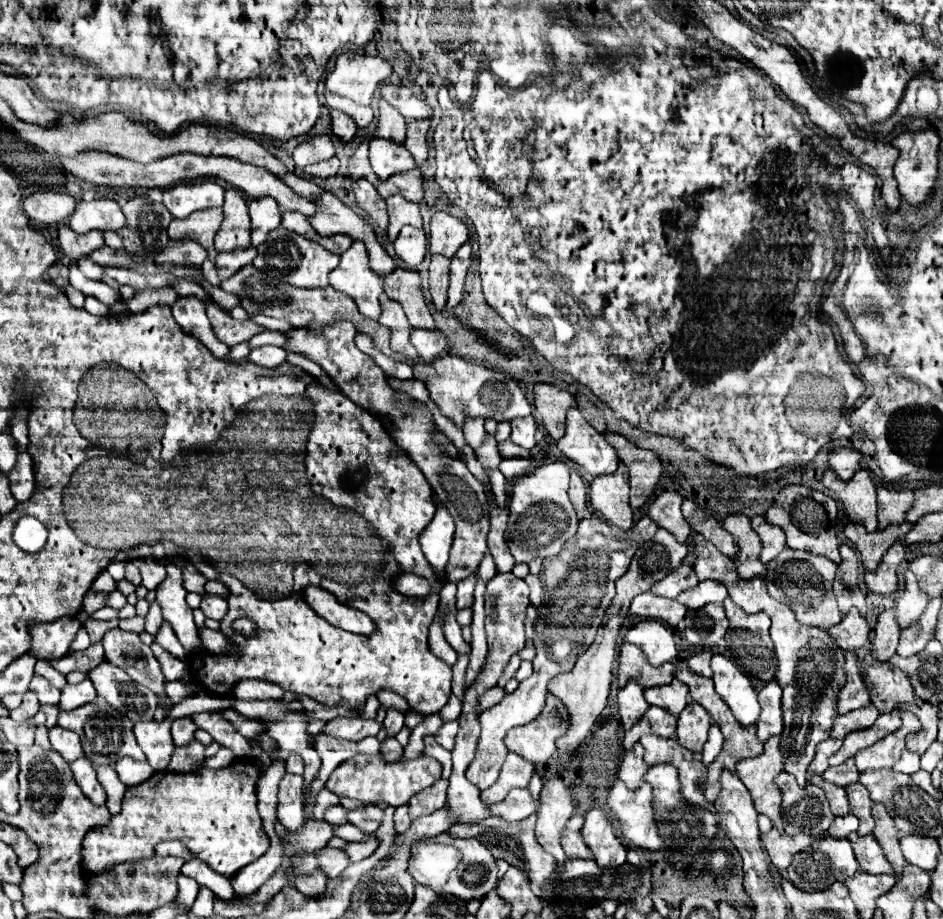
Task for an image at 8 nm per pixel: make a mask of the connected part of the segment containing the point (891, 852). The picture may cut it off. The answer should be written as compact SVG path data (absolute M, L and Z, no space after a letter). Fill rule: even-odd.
M874 804L872 808L872 818L876 820L876 828L874 828L874 836L880 842L884 856L888 858L888 862L894 868L894 876L900 878L902 876L902 868L906 866L906 860L900 852L900 834L894 826L894 820L890 818L888 810L884 808L884 804Z

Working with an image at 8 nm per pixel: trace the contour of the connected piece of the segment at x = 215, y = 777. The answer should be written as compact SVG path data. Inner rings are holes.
M238 760L236 764L220 770L212 768L200 768L196 772L176 774L176 772L156 772L150 780L144 784L138 784L136 788L128 788L122 812L118 816L112 816L112 822L104 828L96 828L88 832L84 838L84 870L98 872L112 864L124 862L124 860L136 860L144 856L154 854L154 846L162 840L178 840L182 842L194 856L202 858L214 872L232 878L240 868L248 866L250 862L258 860L262 854L266 854L270 846L270 838L266 832L256 832L260 828L260 816L256 810L256 782L260 778L260 766L256 760Z

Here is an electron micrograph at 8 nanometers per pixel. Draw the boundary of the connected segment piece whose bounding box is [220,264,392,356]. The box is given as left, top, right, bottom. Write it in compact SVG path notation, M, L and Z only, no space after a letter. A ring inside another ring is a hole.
M248 264L240 272L236 272L232 278L224 280L220 284L220 288L226 290L226 292L238 294L240 302L242 302L242 308L248 314L260 312L260 314L266 314L266 316L272 316L272 318L286 320L296 328L306 328L312 322L324 326L324 324L334 324L338 320L348 320L356 326L356 330L360 334L368 334L374 340L376 350L380 350L386 356L392 356L390 330L386 326L378 324L378 322L374 322L374 320L370 320L370 324L368 324L368 320L364 320L364 316L360 316L360 312L356 312L356 304L352 304L350 296L344 296L342 292L336 292L330 286L318 288L318 290L308 290L308 288L296 288L296 286L288 286L288 284L280 284L280 286L270 286L270 284L272 282L264 272L260 272L252 264Z

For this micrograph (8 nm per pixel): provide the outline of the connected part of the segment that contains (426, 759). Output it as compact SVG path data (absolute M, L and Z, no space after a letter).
M366 754L366 762L358 762L358 758L346 760L344 764L340 764L328 778L326 786L328 790L332 790L336 796L348 796L348 798L356 798L362 804L390 804L390 806L404 806L416 792L428 788L432 782L440 780L440 772L442 766L430 758L430 756L418 756L414 760L402 760L396 764L388 764L382 760L380 754L368 756Z

